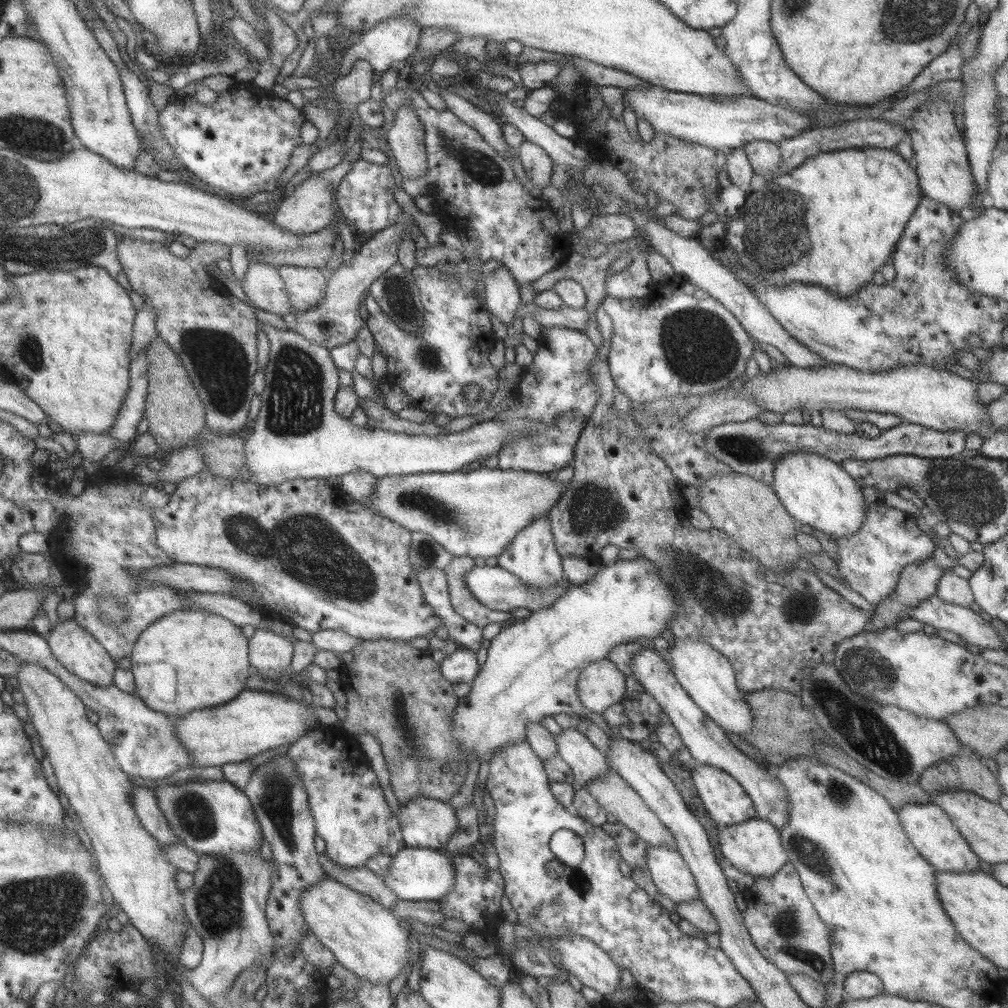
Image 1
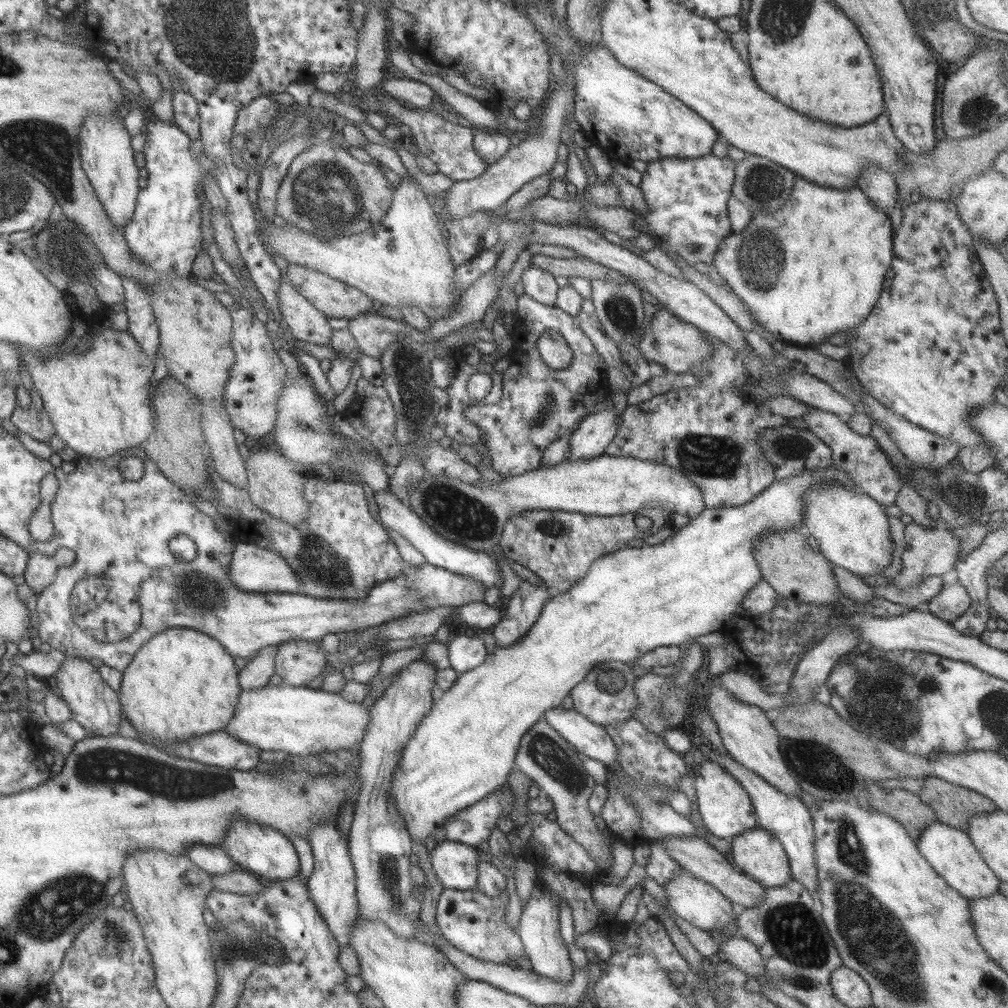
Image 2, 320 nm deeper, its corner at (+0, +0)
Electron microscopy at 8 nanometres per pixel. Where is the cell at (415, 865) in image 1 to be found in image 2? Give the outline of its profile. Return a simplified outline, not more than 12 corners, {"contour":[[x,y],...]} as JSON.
{"contour":[[447,838],[430,854],[443,889],[477,889],[476,847]]}

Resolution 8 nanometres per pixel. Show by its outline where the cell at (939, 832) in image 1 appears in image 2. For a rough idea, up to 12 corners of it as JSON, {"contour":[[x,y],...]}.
{"contour":[[932,822],[916,844],[963,898],[989,898],[1000,881],[965,829]]}

